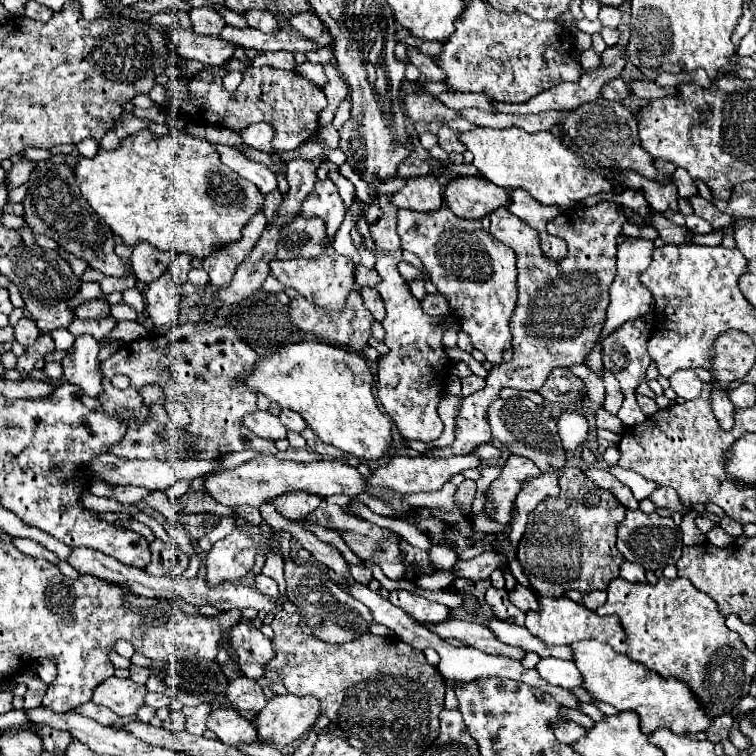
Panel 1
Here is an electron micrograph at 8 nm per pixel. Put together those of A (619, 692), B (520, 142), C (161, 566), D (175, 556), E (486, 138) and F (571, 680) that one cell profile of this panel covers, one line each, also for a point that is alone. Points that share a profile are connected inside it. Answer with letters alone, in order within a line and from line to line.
A
B E
C D
F

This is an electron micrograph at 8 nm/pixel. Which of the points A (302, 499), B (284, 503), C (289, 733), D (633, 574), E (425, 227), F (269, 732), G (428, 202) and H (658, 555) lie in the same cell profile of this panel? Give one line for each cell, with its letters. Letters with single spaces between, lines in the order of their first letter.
A B
C F
D
E
G
H

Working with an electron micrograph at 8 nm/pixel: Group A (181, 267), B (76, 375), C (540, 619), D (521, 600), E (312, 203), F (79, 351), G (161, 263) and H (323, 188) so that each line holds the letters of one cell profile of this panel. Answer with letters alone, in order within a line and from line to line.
A
B F
C
D
E H
G

